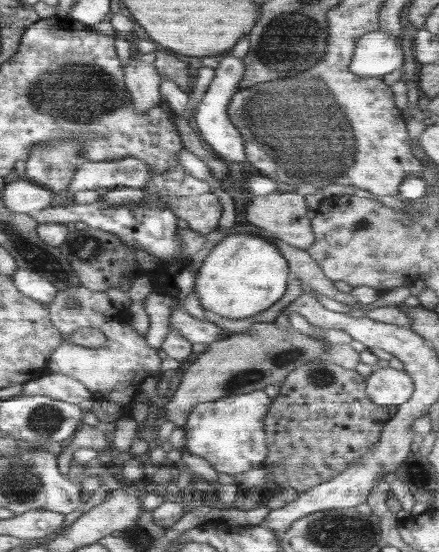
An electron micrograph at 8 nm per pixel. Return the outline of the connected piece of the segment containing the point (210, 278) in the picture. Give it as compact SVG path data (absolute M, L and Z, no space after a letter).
M233 233L225 236L203 260L197 270L194 292L205 311L227 319L241 319L257 315L277 303L287 291L291 277L288 261L272 241L252 233Z

